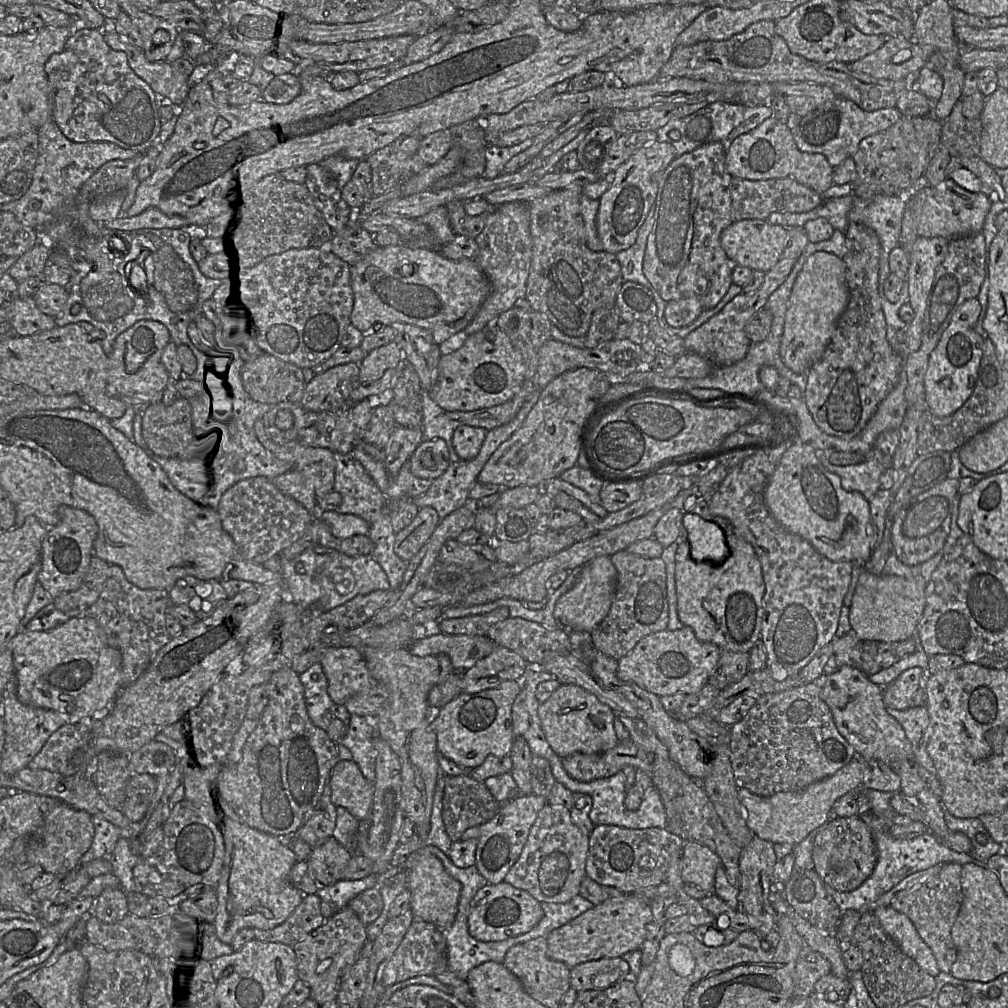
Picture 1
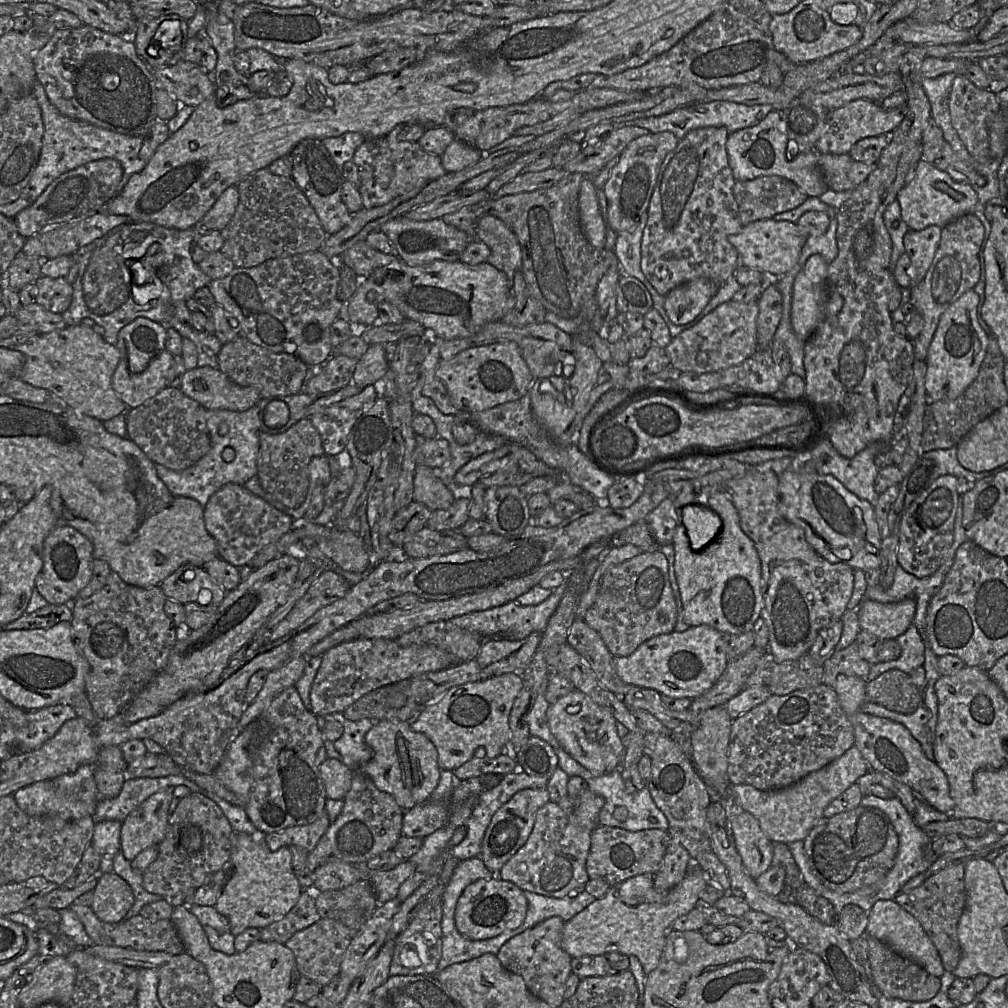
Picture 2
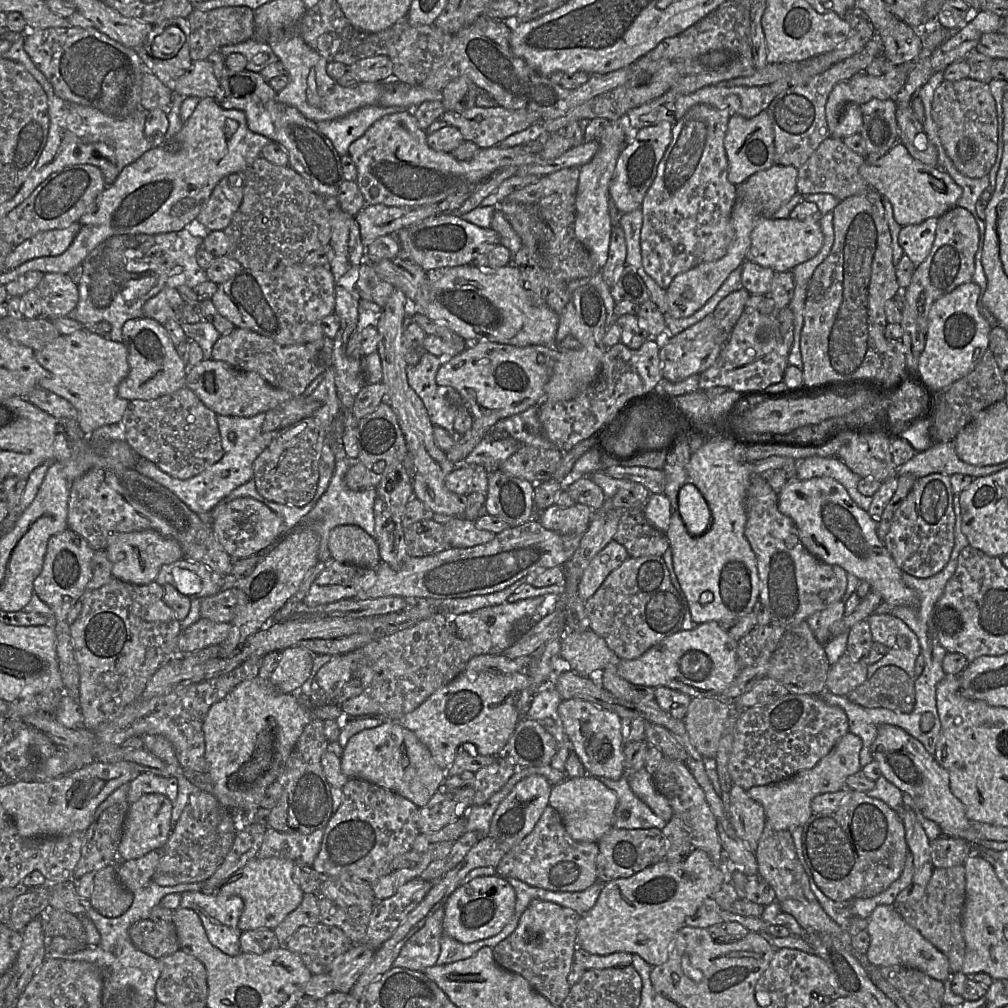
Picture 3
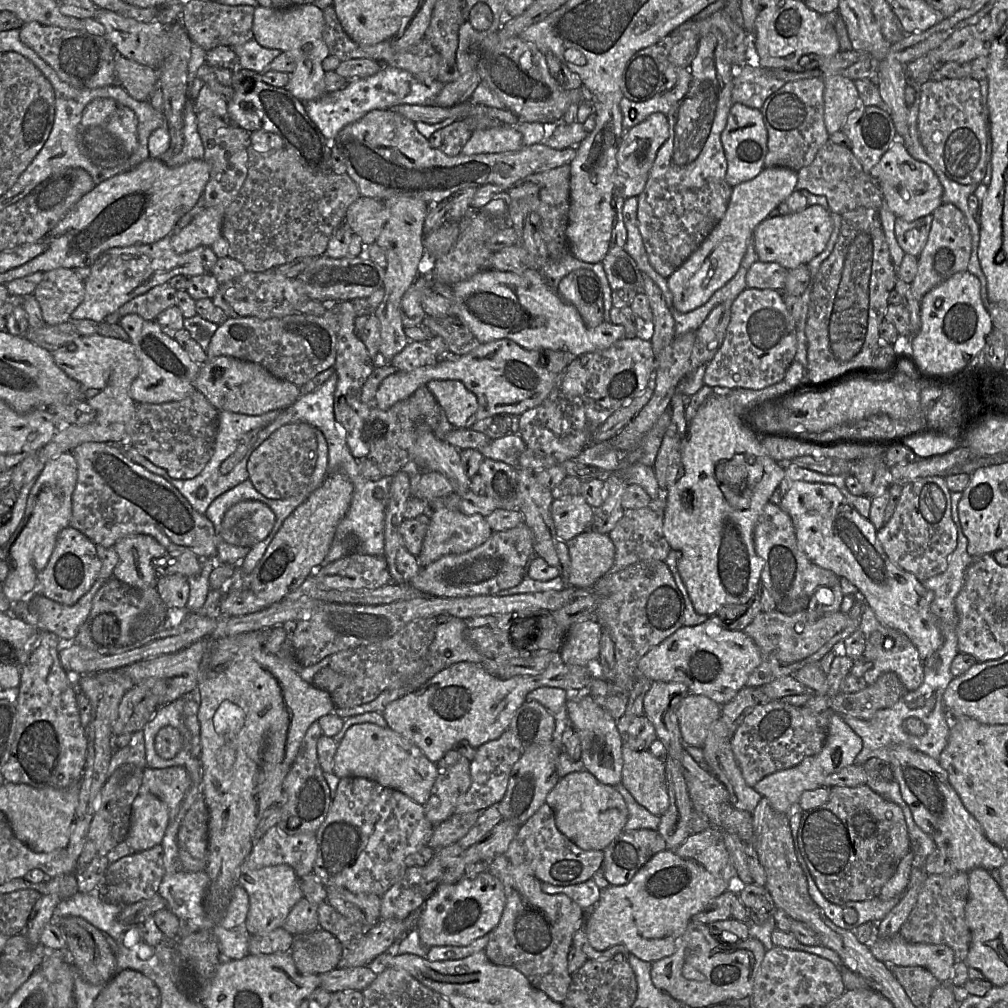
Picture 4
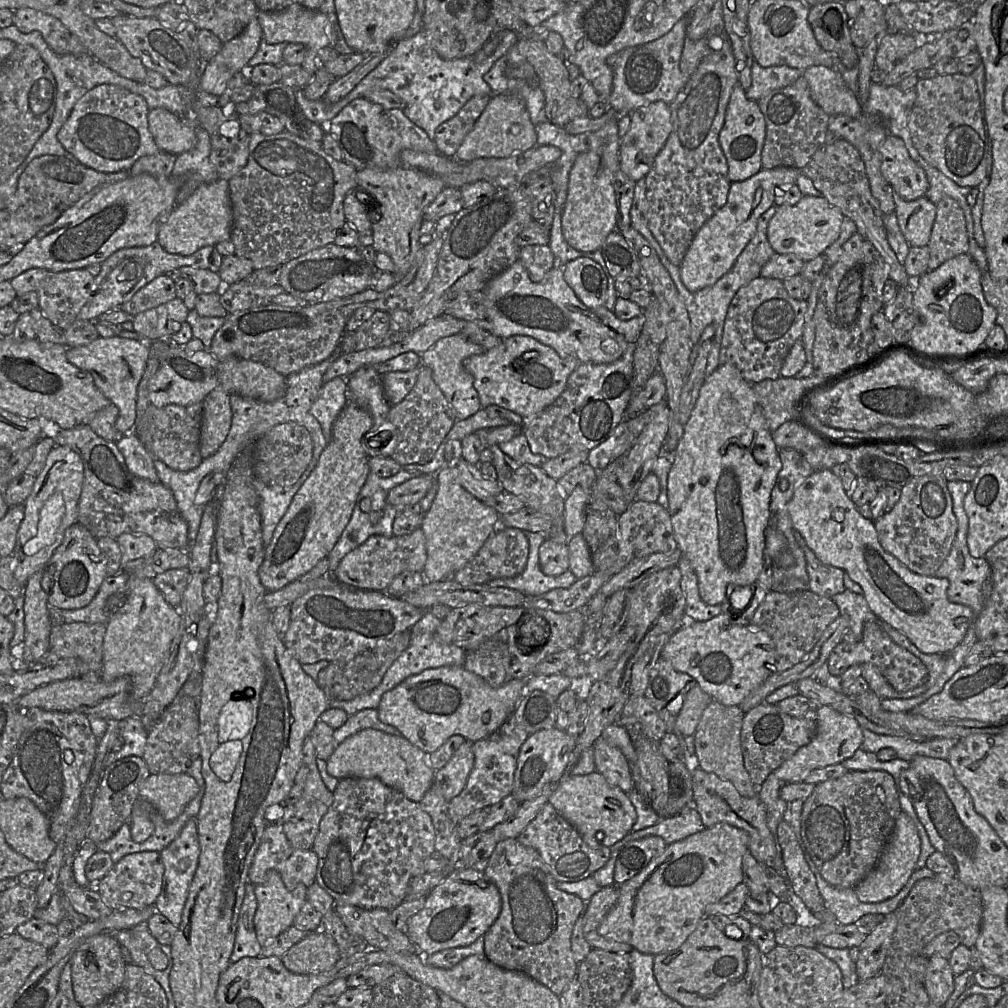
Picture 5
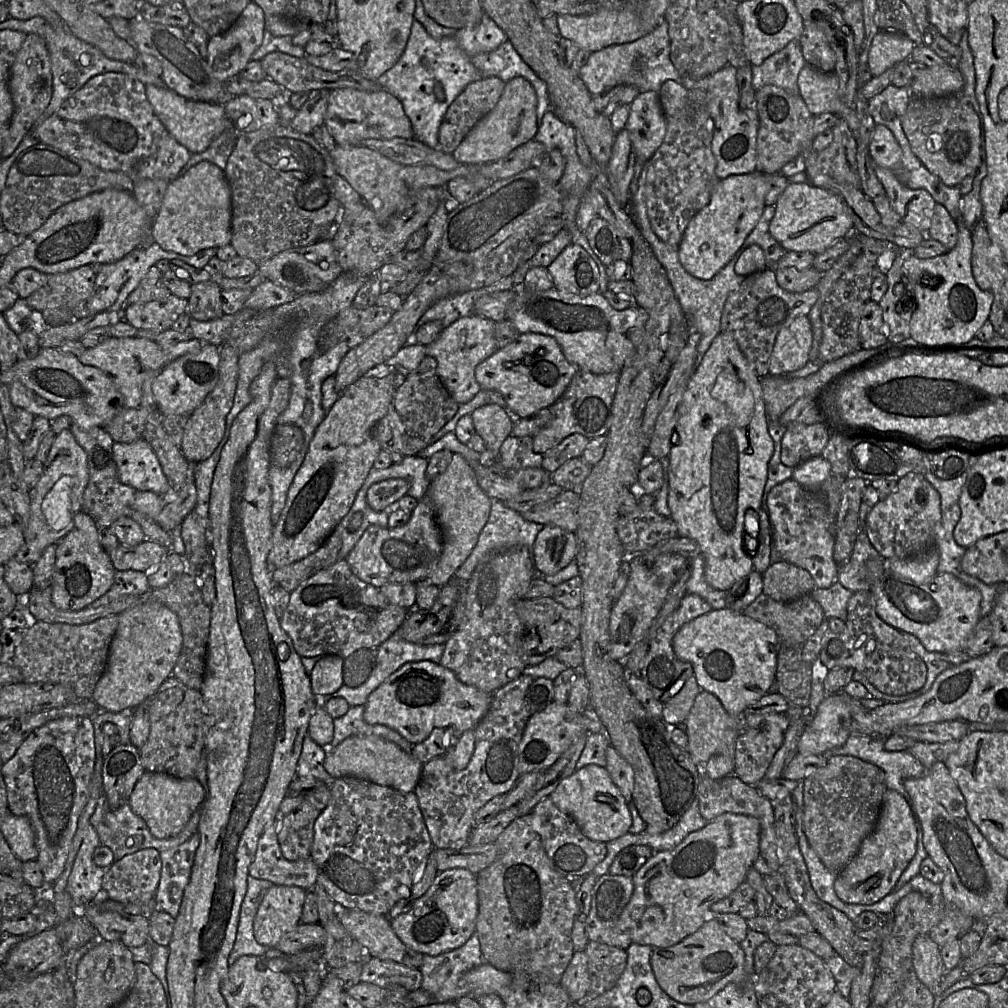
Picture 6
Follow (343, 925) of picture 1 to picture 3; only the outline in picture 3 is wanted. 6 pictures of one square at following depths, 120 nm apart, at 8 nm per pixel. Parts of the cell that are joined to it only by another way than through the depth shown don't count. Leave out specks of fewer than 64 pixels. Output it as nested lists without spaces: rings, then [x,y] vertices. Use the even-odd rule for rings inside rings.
[[[321,922],[301,926],[285,943],[290,951],[300,956],[313,975],[329,973],[333,960],[352,945],[340,928]]]

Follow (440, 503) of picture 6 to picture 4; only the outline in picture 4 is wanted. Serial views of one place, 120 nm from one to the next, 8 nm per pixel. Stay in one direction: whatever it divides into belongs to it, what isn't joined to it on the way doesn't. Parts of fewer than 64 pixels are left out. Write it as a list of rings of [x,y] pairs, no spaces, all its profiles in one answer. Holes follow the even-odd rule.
[[[441,507],[430,513],[430,524],[425,535],[418,561],[425,567],[448,554],[462,554],[485,543],[493,530],[480,514],[466,515],[458,510]]]

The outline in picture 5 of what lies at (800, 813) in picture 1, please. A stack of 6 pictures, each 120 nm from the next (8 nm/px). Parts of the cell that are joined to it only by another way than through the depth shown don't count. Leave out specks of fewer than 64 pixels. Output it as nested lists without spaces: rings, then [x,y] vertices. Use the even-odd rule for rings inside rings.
[[[817,705],[815,720],[817,729],[812,741],[799,748],[772,772],[783,783],[805,782],[806,777],[814,769],[842,764],[844,760],[851,758],[861,748],[862,727],[853,716],[839,712],[828,705]]]

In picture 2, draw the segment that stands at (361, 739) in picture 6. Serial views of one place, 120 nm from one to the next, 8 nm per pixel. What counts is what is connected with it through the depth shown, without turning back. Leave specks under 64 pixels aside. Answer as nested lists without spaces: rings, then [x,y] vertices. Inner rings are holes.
[[[382,720],[367,732],[365,742],[372,751],[372,757],[359,772],[368,776],[379,790],[391,794],[404,811],[408,811],[430,798],[440,781],[441,769],[438,765],[437,749],[426,735],[413,731],[408,721]]]

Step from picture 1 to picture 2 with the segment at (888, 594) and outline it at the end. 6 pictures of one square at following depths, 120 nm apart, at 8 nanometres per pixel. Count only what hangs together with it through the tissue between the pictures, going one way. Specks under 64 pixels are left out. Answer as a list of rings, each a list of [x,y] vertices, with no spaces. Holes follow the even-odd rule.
[[[863,598],[857,608],[860,629],[879,640],[896,639],[911,625],[916,612],[916,601],[906,598],[894,603],[881,603]]]

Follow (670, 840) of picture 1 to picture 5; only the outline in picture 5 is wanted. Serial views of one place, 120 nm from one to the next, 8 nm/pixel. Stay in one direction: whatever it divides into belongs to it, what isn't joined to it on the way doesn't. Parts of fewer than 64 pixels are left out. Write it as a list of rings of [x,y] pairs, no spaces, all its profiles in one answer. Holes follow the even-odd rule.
[[[648,836],[625,843],[619,849],[615,863],[615,884],[621,885],[638,875],[666,847],[667,843],[659,836]]]

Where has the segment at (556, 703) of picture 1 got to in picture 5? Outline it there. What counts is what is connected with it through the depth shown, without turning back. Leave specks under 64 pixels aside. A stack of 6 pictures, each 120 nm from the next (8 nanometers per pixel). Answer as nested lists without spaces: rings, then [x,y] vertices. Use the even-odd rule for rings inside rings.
[[[601,737],[595,741],[592,748],[596,770],[604,776],[608,783],[618,786],[626,793],[635,789],[631,765],[619,748],[610,745]]]

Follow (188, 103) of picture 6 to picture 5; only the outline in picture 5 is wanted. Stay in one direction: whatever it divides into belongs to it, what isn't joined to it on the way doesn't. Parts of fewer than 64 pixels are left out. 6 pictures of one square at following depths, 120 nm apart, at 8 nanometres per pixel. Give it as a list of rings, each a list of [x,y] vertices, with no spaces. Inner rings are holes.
[[[164,108],[151,109],[148,113],[148,127],[157,147],[175,155],[194,147],[196,124],[193,116],[179,117]]]

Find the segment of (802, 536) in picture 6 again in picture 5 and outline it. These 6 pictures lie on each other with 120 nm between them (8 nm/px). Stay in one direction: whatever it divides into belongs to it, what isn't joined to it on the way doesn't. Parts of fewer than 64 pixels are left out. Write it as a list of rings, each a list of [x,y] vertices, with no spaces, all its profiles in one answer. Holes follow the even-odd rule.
[[[795,530],[794,537],[805,555],[808,589],[830,599],[832,596],[842,593],[846,589],[843,583],[844,571],[838,567],[822,563]]]

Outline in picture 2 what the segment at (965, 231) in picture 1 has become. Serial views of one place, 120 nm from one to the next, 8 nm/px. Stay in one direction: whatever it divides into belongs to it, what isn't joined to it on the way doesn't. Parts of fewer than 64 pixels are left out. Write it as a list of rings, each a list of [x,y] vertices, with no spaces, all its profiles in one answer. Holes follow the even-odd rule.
[[[921,159],[909,181],[897,193],[901,218],[909,229],[920,231],[928,226],[944,227],[961,215],[972,213],[978,201],[977,193],[969,184],[955,182],[948,173]]]

